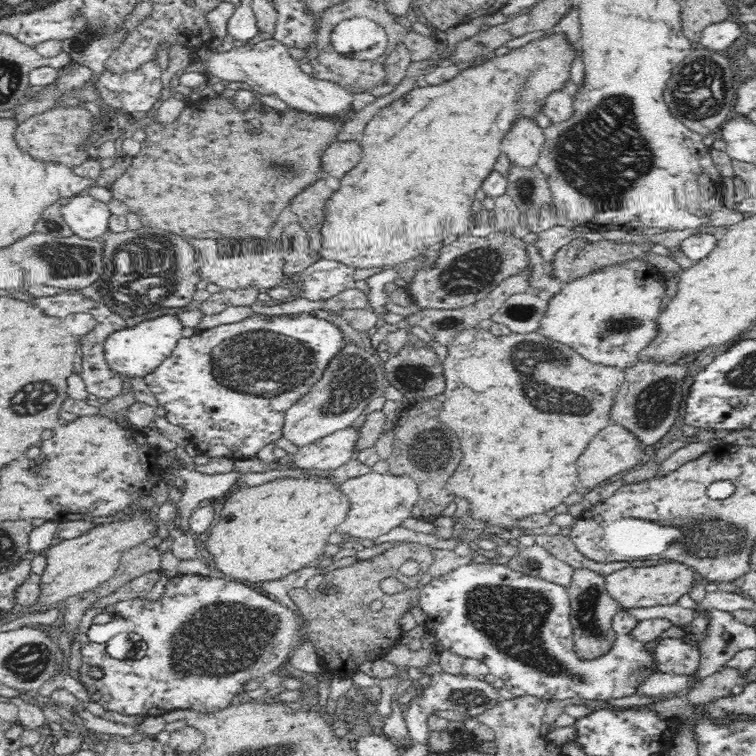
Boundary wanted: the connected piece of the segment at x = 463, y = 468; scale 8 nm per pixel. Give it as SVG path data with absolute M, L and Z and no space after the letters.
M474 325L460 329L446 346L446 357L443 360L444 374L446 375L446 390L444 392L446 400L443 403L442 410L440 410L439 419L448 428L452 428L460 436L460 440L464 440L464 460L460 460L460 468L456 467L448 475L446 488L448 493L451 493L456 500L462 498L462 500L468 502L468 516L473 522L482 524L484 529L519 529L521 528L522 520L526 520L526 518L530 518L534 514L546 514L552 508L564 504L564 500L568 498L569 494L583 491L580 480L574 480L578 476L578 460L580 460L580 456L582 456L582 452L586 450L588 444L592 442L592 438L596 434L600 434L608 426L608 418L610 418L616 393L624 382L622 369L588 362L583 356L574 352L572 348L544 338L539 331L531 332L530 334L512 332L507 335L497 335L491 331L491 327L482 328L482 326Z

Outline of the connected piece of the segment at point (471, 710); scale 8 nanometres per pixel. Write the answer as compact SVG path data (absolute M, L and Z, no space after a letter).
M444 673L432 678L428 684L421 685L418 694L416 693L411 700L408 700L408 706L404 704L402 715L408 723L413 741L428 744L428 718L432 714L460 711L476 716L496 704L499 699L498 689L483 680L471 680L462 676L454 677Z

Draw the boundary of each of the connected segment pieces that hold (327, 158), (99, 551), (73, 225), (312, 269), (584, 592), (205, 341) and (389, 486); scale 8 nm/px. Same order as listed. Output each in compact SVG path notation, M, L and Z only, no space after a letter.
M340 140L333 143L324 154L323 164L327 174L344 176L352 166L362 160L362 144L358 140Z
M137 513L134 517L126 520L102 524L100 528L90 530L84 536L73 539L58 538L49 547L46 566L39 574L40 592L38 592L36 600L30 604L22 604L18 608L18 614L20 617L32 616L32 614L40 614L40 612L53 614L53 610L65 606L71 596L102 584L114 576L118 570L121 552L132 545L148 540L156 528L156 523L148 518L147 513Z
M92 196L71 197L63 202L61 213L74 233L94 239L108 230L111 209Z
M316 258L294 278L302 286L301 296L308 300L330 300L355 285L355 270L332 260Z
M589 568L575 569L568 591L572 600L571 626L574 630L576 648L584 652L584 657L601 657L614 646L618 638L612 626L614 626L614 616L622 610L622 606L610 595L606 587L606 576Z
M253 313L239 322L221 324L180 339L172 354L147 372L144 380L159 404L168 409L168 421L188 430L202 454L246 458L256 456L264 446L281 437L284 414L290 405L324 376L330 362L349 343L340 326L310 313L279 316Z
M371 470L367 474L341 481L340 487L350 497L352 510L336 530L344 533L350 541L357 538L374 541L378 536L398 528L402 522L416 517L414 508L420 500L420 485L412 475L395 475L392 472L381 474Z

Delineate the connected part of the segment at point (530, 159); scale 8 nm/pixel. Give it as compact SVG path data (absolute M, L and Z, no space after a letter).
M518 116L516 124L504 134L502 151L512 162L532 166L538 164L540 148L544 144L545 130L537 124L534 116Z

